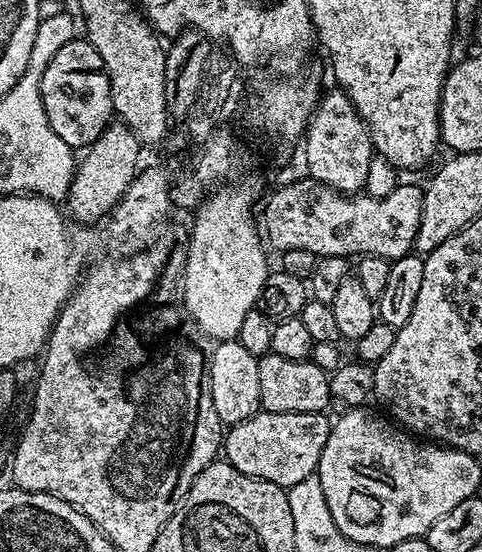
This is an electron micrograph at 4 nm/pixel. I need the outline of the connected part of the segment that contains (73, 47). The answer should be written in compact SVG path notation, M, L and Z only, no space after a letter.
M77 36L49 60L45 76L41 76L41 100L45 104L45 116L49 116L49 128L73 148L91 146L112 121L109 76L101 56L97 56L97 48L86 37Z

